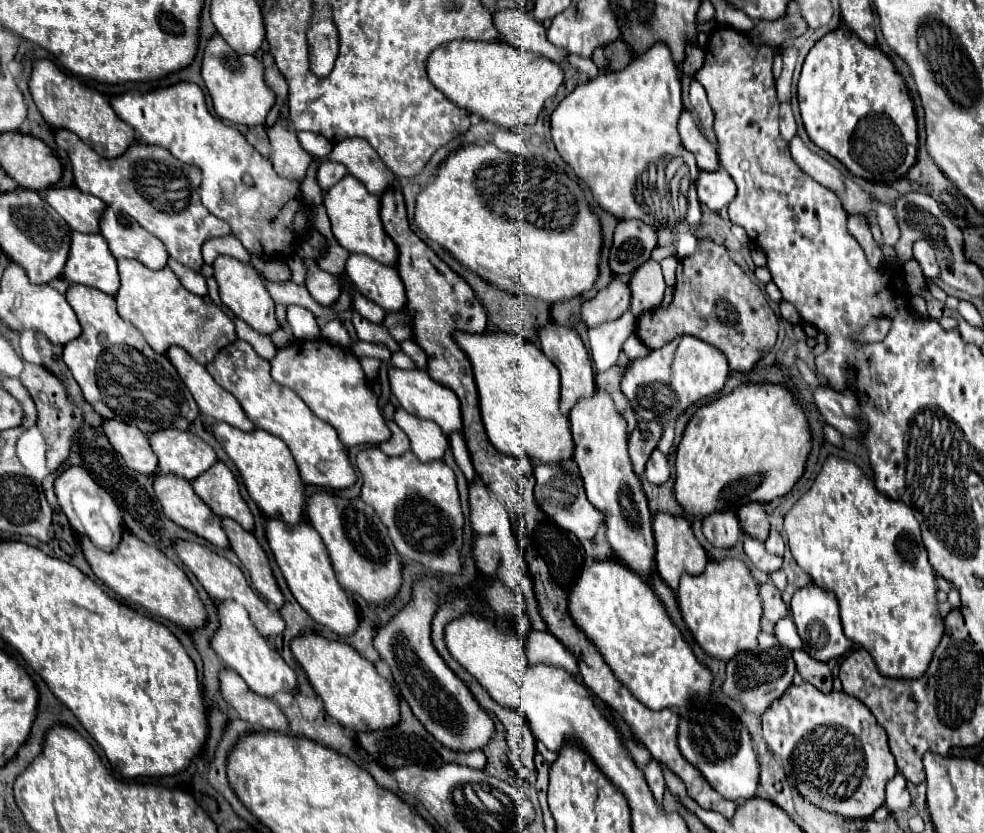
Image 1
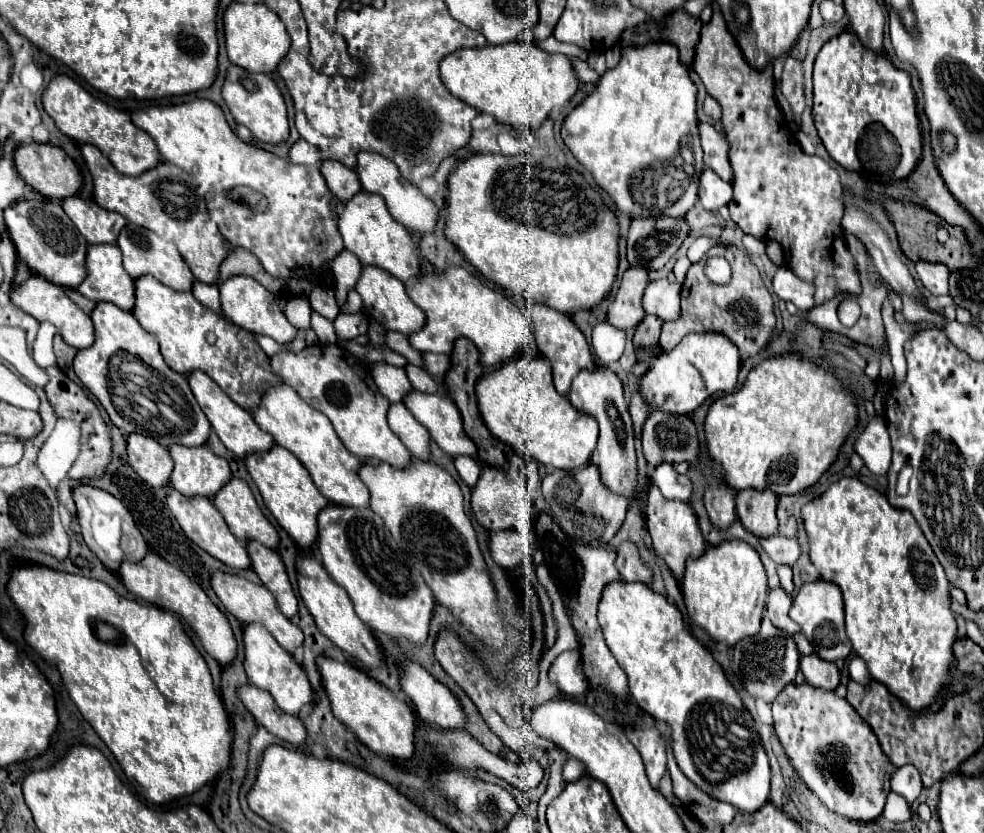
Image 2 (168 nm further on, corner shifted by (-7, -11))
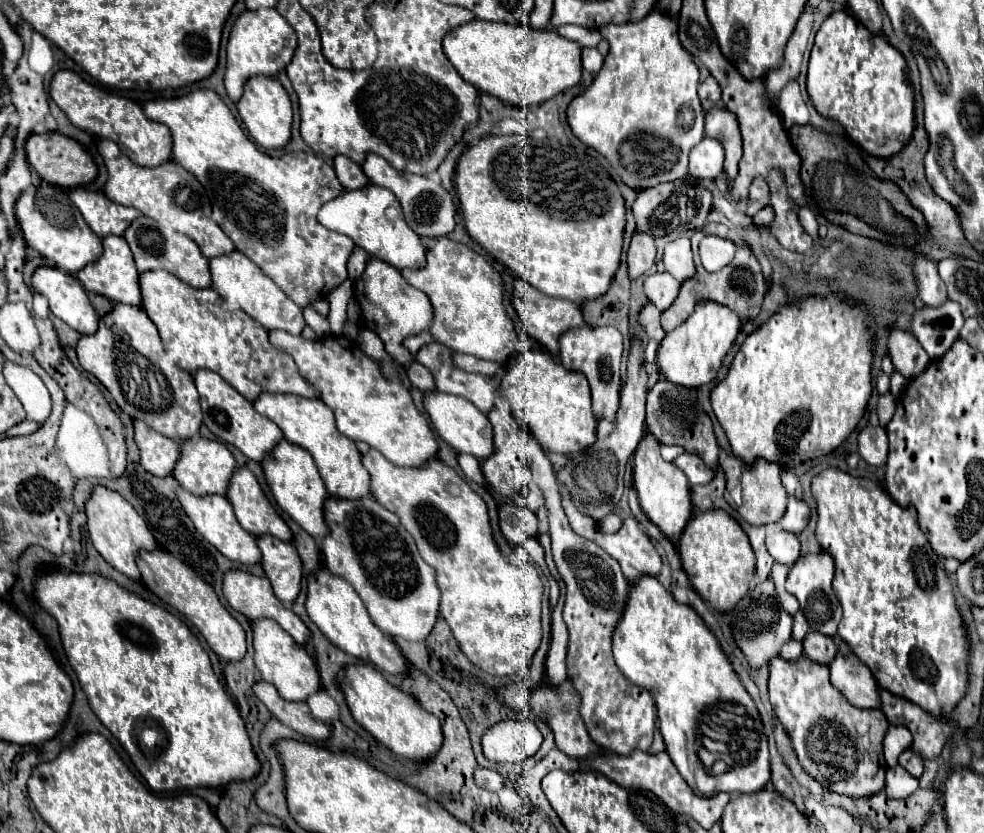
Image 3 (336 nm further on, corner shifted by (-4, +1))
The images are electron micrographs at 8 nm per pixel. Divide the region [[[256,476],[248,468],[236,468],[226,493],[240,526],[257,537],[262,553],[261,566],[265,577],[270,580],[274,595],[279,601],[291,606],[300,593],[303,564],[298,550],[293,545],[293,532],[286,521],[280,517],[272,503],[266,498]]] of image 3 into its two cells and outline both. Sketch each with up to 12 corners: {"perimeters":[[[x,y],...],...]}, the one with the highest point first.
{"perimeters":[[[248,468],[226,493],[240,526],[293,542],[293,532]],[[257,537],[274,595],[291,606],[303,564],[293,542]]]}

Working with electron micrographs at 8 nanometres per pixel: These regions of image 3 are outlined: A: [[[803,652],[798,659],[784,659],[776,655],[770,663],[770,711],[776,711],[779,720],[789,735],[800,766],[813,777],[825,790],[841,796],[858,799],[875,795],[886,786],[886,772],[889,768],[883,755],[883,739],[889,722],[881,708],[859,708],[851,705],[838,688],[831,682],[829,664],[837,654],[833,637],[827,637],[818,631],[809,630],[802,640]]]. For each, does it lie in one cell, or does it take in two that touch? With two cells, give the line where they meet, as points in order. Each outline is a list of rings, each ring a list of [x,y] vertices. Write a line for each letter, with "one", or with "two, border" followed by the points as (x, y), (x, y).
A: two, border (802, 652), (812, 661), (827, 665)

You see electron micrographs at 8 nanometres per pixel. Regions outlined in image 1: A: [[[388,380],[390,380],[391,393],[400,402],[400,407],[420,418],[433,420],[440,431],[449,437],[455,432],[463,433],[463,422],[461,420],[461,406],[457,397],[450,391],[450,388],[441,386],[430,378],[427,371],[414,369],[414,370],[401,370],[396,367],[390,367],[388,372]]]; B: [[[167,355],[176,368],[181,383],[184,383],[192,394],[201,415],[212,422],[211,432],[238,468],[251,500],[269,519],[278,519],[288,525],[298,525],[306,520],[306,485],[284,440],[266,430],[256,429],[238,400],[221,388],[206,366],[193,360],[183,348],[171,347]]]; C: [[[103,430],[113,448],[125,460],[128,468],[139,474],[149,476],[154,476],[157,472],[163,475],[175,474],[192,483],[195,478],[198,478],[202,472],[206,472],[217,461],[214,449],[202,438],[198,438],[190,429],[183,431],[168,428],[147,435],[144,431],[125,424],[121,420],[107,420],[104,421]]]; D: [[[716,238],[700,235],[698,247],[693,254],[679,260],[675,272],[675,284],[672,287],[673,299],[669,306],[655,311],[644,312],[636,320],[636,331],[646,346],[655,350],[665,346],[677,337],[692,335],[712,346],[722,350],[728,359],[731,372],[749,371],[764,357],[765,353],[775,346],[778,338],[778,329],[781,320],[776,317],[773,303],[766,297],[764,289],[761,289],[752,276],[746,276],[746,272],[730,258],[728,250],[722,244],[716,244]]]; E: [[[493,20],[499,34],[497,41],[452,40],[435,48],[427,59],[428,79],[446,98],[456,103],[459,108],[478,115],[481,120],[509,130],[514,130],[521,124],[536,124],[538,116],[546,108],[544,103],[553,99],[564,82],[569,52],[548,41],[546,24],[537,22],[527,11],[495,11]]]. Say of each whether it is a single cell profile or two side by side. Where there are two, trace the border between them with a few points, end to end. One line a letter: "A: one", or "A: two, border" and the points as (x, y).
A: one
B: two, border (212, 422), (228, 423), (243, 431), (255, 429)
C: two, border (149, 435), (148, 441), (151, 450), (157, 457), (156, 469), (158, 471)
D: one
E: two, border (498, 40), (512, 43), (521, 49), (534, 51), (564, 66)

